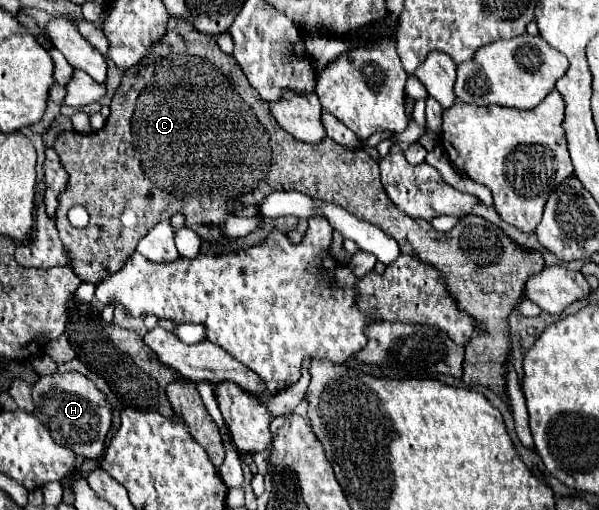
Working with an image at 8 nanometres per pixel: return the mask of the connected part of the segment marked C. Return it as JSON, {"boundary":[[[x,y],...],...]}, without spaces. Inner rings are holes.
{"boundary":[[[171,17],[167,33],[159,43],[155,43],[153,51],[147,53],[139,65],[125,71],[121,85],[113,95],[111,115],[105,127],[101,131],[80,134],[77,131],[63,133],[53,147],[61,157],[61,165],[69,173],[67,191],[59,197],[59,217],[55,217],[55,225],[59,229],[69,267],[77,277],[81,277],[81,281],[97,283],[123,269],[127,259],[133,255],[137,241],[159,221],[171,219],[175,213],[185,217],[185,227],[193,229],[201,243],[221,243],[229,241],[229,237],[219,229],[227,217],[233,217],[237,211],[251,205],[259,207],[273,191],[299,191],[313,199],[331,201],[351,211],[357,219],[377,225],[399,243],[405,255],[437,267],[459,307],[487,327],[485,335],[475,333],[465,345],[463,383],[483,385],[503,395],[503,363],[511,353],[507,315],[519,301],[525,281],[545,267],[543,255],[537,249],[521,247],[511,237],[501,233],[499,227],[479,215],[467,215],[459,219],[449,233],[437,233],[431,223],[401,213],[381,185],[379,165],[375,159],[371,159],[363,149],[343,149],[343,145],[335,145],[329,137],[315,145],[295,141],[295,137],[277,125],[269,113],[269,103],[263,101],[255,89],[251,89],[251,83],[239,65],[235,65],[235,59],[223,53],[213,37],[199,33],[191,21]],[[75,205],[83,205],[89,211],[91,219],[85,229],[73,229],[67,219],[67,211]]]}

